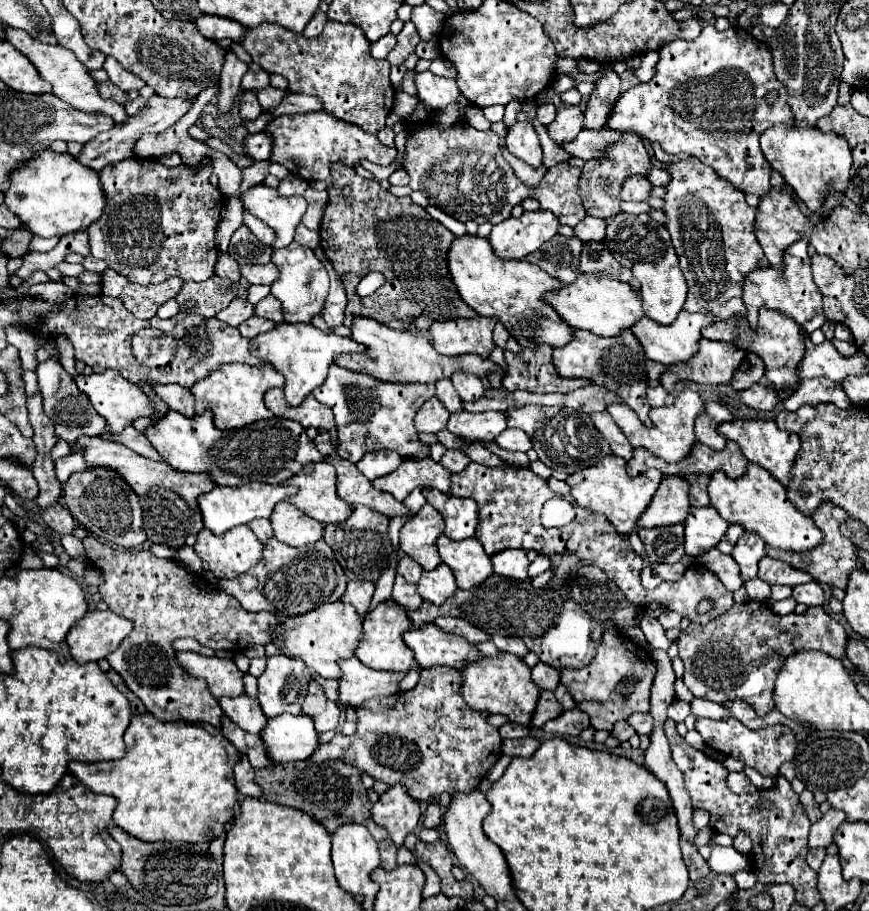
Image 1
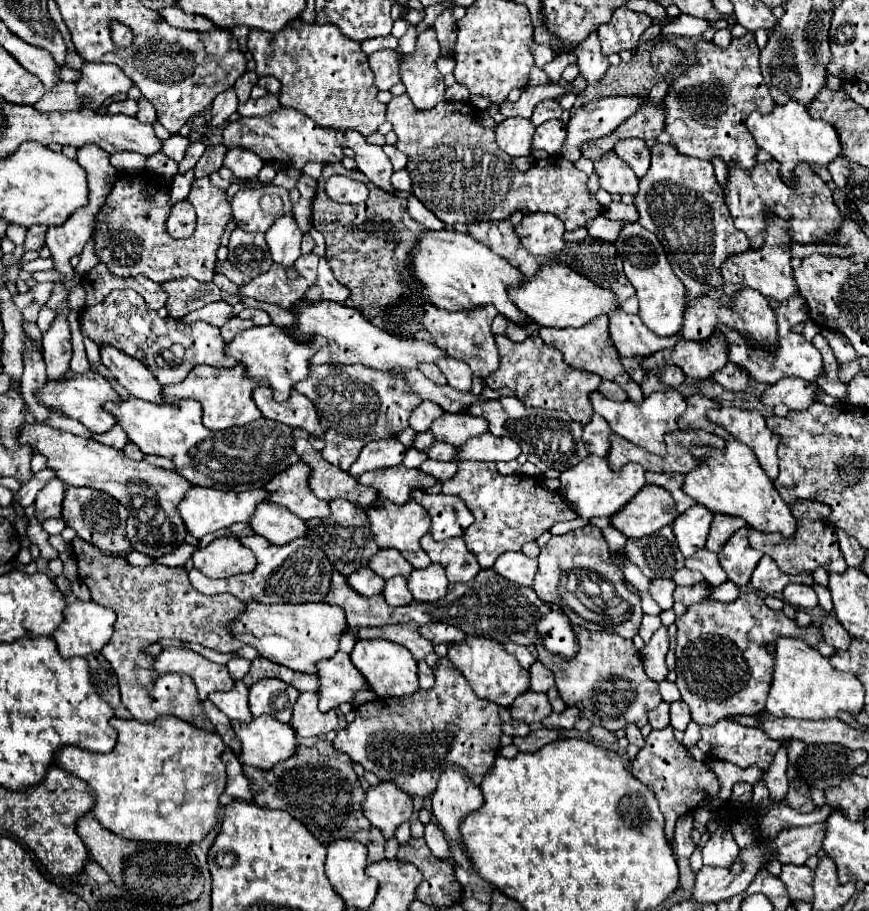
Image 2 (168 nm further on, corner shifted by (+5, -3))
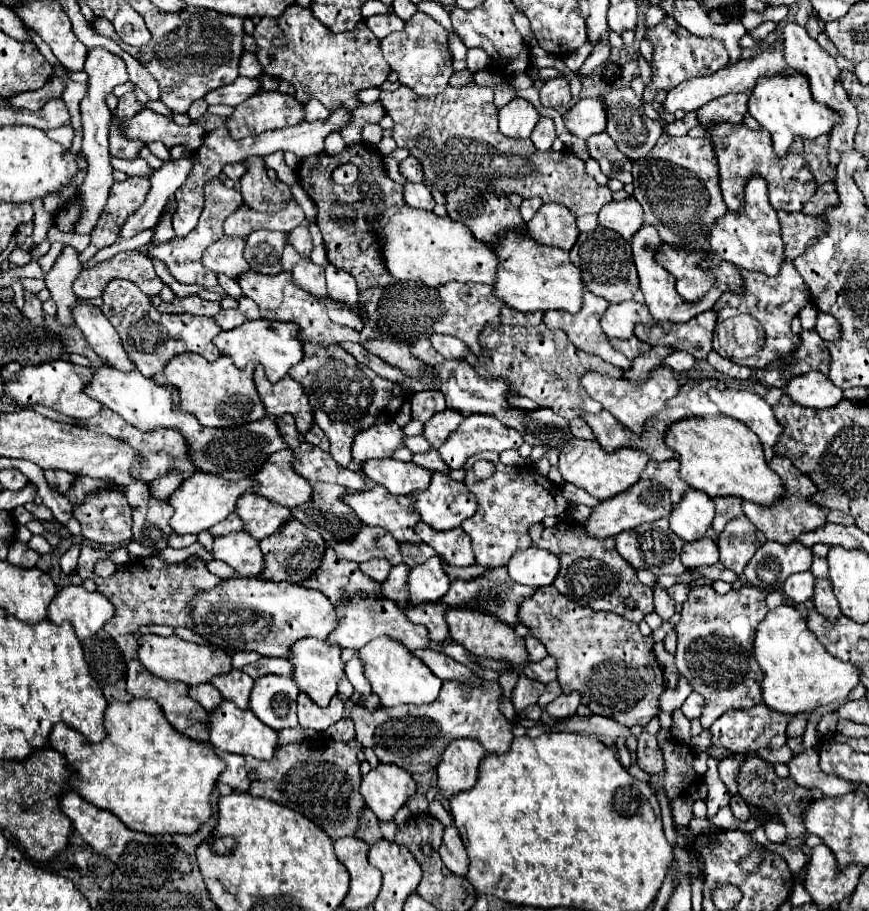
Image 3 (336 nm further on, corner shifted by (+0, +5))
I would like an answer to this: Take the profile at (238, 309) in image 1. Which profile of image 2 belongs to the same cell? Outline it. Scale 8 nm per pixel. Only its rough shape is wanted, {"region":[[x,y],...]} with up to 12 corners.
{"region":[[226,301],[210,303],[190,315],[180,323],[206,321],[222,327],[232,315]]}

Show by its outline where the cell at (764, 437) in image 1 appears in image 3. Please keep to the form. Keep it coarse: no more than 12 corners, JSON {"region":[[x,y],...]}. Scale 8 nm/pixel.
{"region":[[709,391],[723,415],[745,423],[771,461],[783,431],[753,391]]}

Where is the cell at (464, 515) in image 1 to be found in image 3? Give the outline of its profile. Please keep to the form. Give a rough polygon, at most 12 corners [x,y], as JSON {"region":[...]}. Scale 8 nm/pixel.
{"region":[[445,473],[415,491],[415,509],[437,531],[459,527],[475,495]]}

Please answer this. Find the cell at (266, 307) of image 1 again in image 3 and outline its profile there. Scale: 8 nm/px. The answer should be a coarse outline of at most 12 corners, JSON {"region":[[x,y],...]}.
{"region":[[247,297],[239,299],[239,311],[247,319],[261,319],[259,307]]}

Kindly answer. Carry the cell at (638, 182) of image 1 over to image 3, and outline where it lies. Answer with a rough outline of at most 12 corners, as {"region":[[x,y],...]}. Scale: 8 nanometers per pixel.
{"region":[[607,133],[589,137],[589,155],[609,179],[633,181],[633,161]]}

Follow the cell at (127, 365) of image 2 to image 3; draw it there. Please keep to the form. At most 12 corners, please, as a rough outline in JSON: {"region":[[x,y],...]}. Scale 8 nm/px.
{"region":[[73,307],[77,327],[101,359],[135,371],[115,327],[99,307]]}

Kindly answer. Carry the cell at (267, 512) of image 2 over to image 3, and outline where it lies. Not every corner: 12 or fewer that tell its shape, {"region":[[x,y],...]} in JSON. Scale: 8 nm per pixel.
{"region":[[253,493],[235,513],[257,541],[275,535],[293,517],[289,507]]}

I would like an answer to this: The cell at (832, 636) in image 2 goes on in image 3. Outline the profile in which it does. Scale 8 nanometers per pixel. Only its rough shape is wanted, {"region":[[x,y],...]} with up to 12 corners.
{"region":[[817,579],[813,603],[827,621],[841,609],[829,579]]}

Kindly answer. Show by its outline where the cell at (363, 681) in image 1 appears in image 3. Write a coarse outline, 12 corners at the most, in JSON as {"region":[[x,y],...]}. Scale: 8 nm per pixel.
{"region":[[301,639],[289,661],[295,681],[327,707],[345,677],[341,647]]}

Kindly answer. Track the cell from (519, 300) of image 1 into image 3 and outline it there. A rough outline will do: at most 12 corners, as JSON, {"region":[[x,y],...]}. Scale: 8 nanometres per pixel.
{"region":[[403,205],[375,229],[399,281],[495,285],[495,251]]}

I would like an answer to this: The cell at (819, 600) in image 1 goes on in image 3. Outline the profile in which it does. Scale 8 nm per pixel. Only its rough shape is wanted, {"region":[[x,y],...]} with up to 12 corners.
{"region":[[795,573],[783,583],[793,603],[813,599],[815,575]]}

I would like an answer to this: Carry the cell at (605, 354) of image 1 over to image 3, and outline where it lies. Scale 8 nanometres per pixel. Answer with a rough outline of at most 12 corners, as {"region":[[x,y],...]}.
{"region":[[585,293],[577,315],[547,311],[543,323],[561,329],[581,351],[627,371],[631,361],[615,351],[599,319],[609,303]]}

